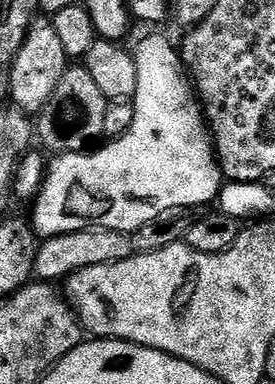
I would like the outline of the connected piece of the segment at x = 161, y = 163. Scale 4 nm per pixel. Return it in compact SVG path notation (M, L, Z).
M149 36L145 44L135 48L135 55L139 70L135 97L136 118L131 122L128 132L112 141L113 148L98 147L97 156L61 154L56 157L57 164L48 165L47 178L42 180L40 193L31 204L31 223L38 237L87 232L94 228L114 228L116 232L132 234L139 226L151 222L151 218L159 218L159 214L167 210L197 210L200 204L209 204L212 200L214 203L218 199L223 176L219 171L208 123L203 122L203 109L200 103L195 102L194 89L184 75L177 76L178 45L169 44L165 36Z

